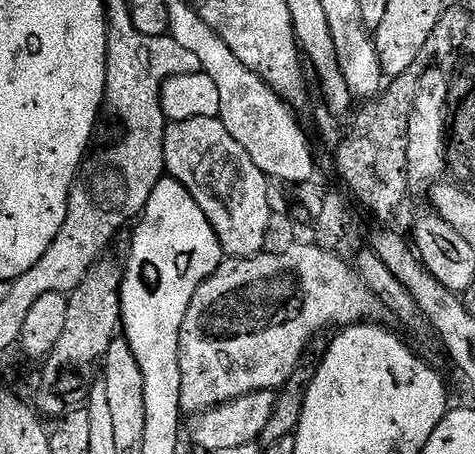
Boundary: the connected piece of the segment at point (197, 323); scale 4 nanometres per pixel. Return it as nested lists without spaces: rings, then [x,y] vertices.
[[[295,244],[284,254],[255,254],[252,258],[228,258],[220,263],[219,268],[211,274],[200,287],[194,292],[194,300],[190,300],[190,308],[186,308],[186,320],[182,320],[182,332],[180,333],[180,367],[182,368],[182,400],[180,409],[185,415],[195,416],[208,410],[211,406],[218,406],[222,402],[229,402],[238,396],[246,396],[250,392],[259,390],[276,390],[283,388],[288,383],[289,376],[294,368],[300,363],[300,357],[309,349],[308,341],[315,334],[320,334],[333,322],[336,328],[343,328],[353,324],[372,324],[385,317],[386,311],[378,296],[366,286],[351,265],[348,266],[343,257],[324,250],[321,246],[309,244],[301,246]]]

